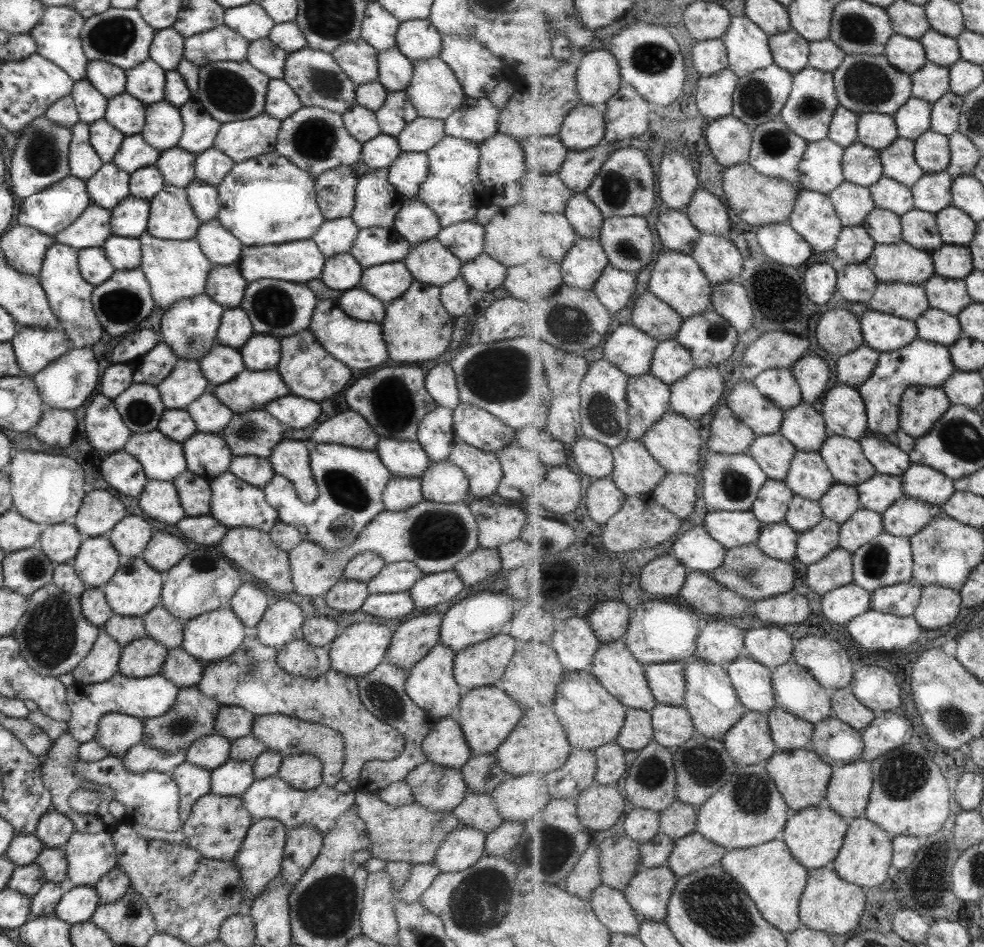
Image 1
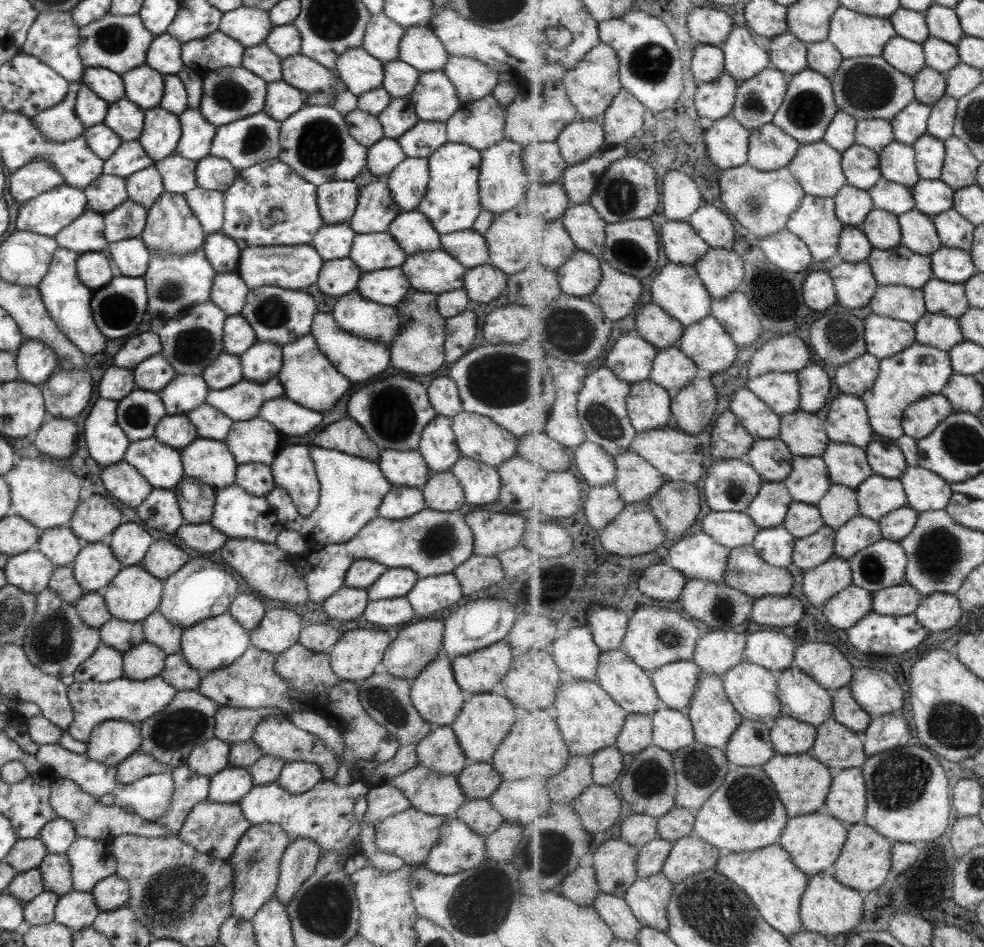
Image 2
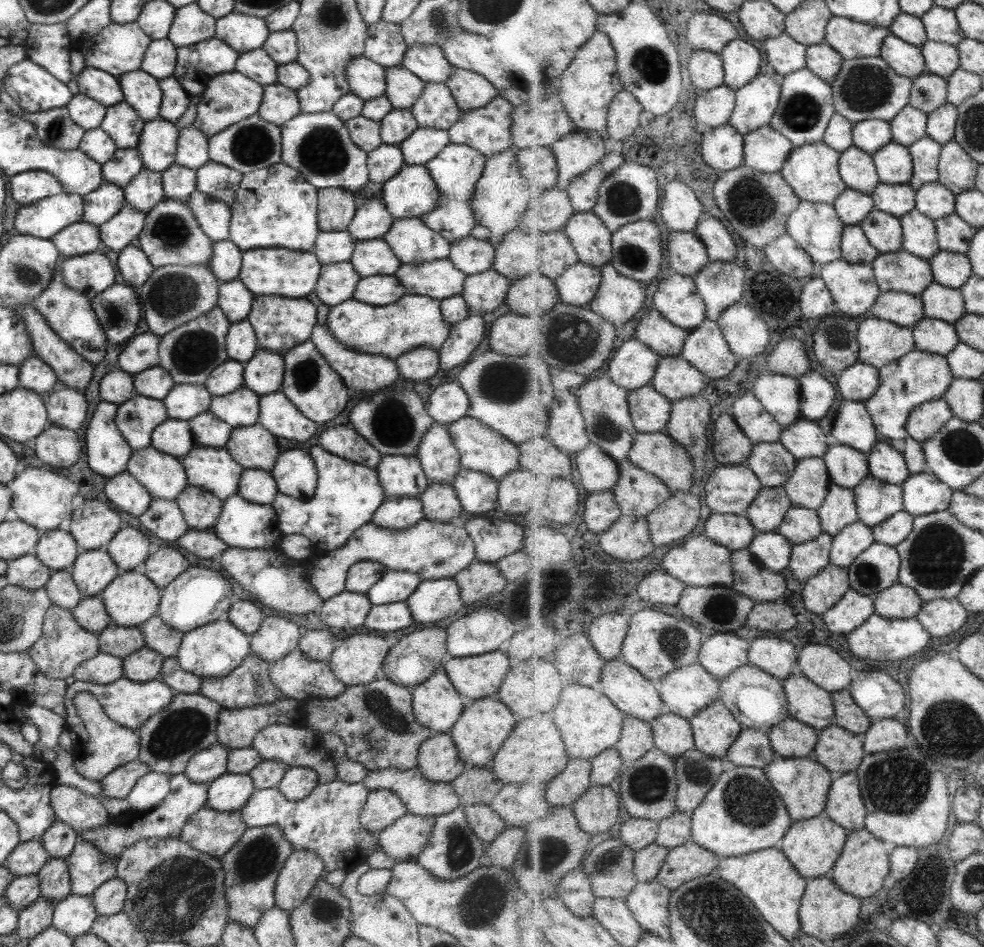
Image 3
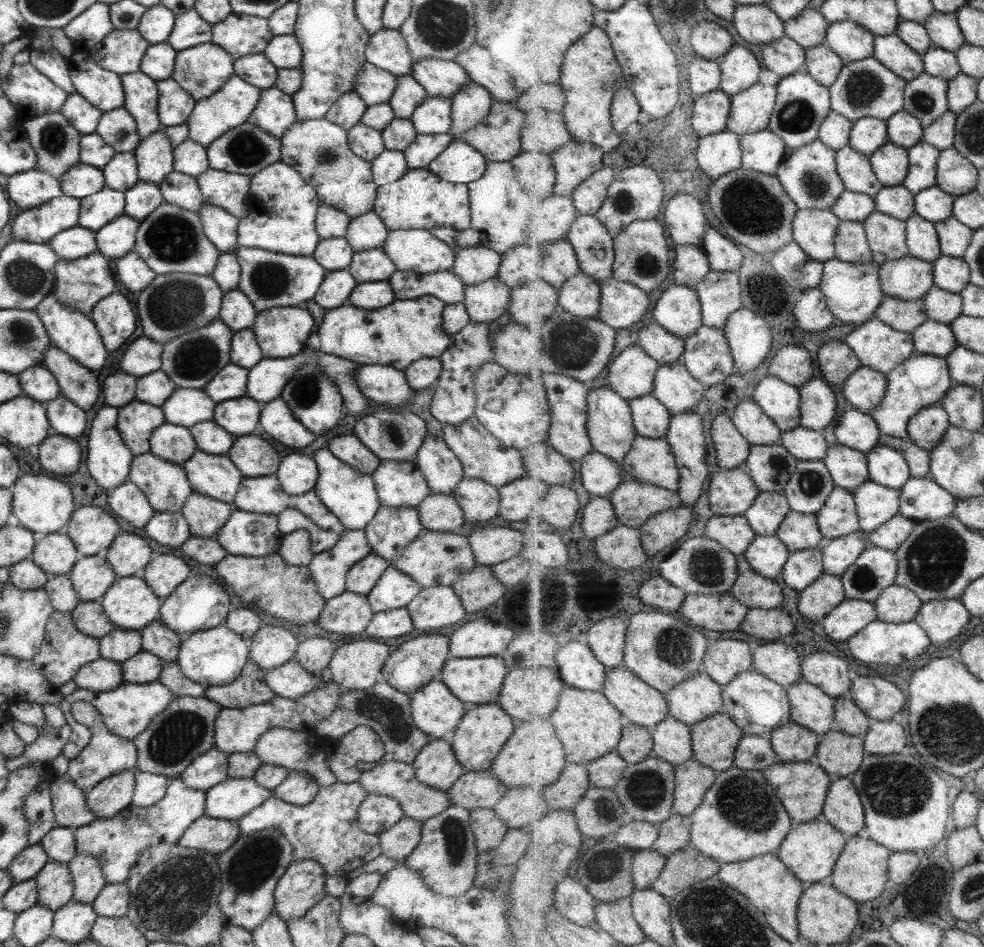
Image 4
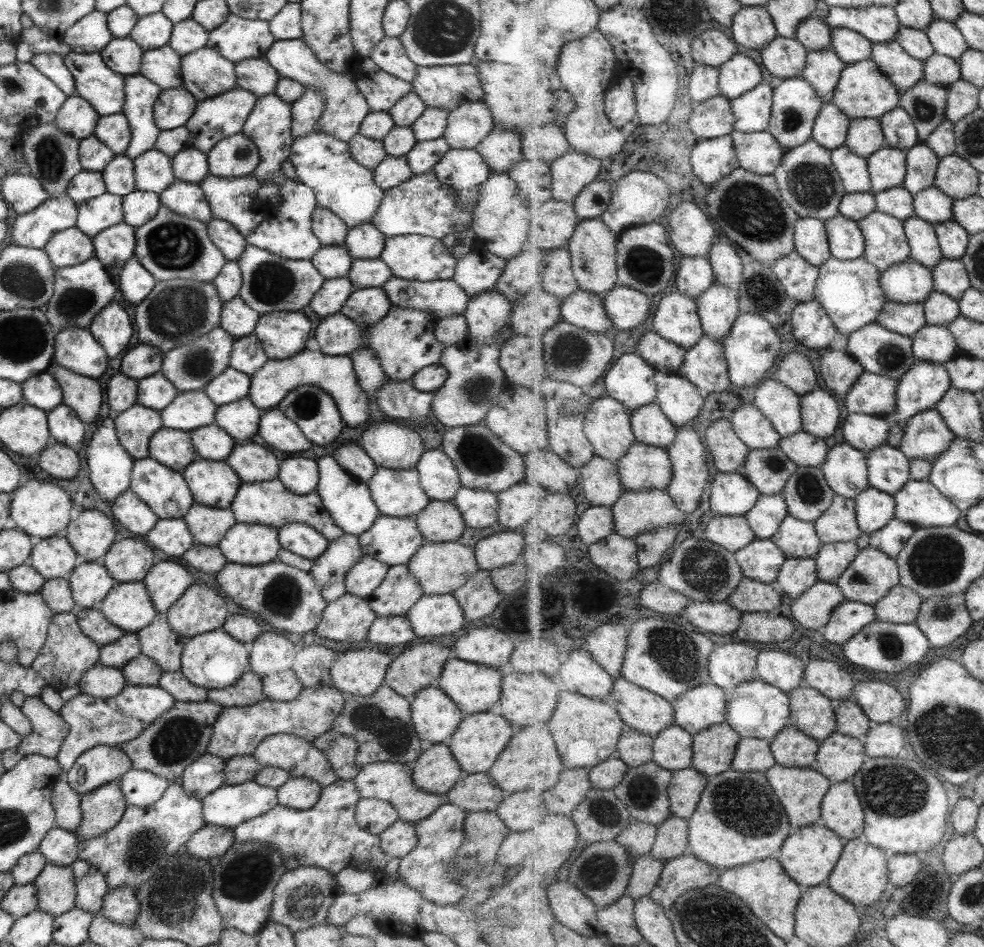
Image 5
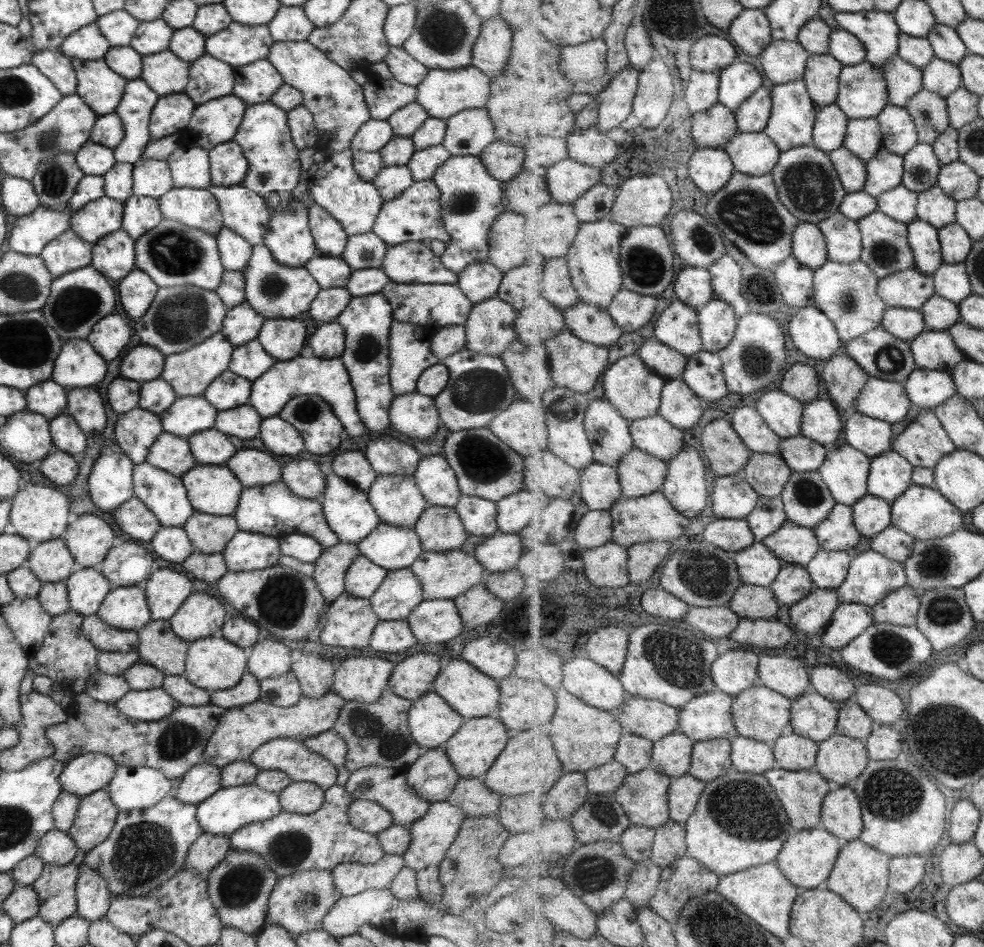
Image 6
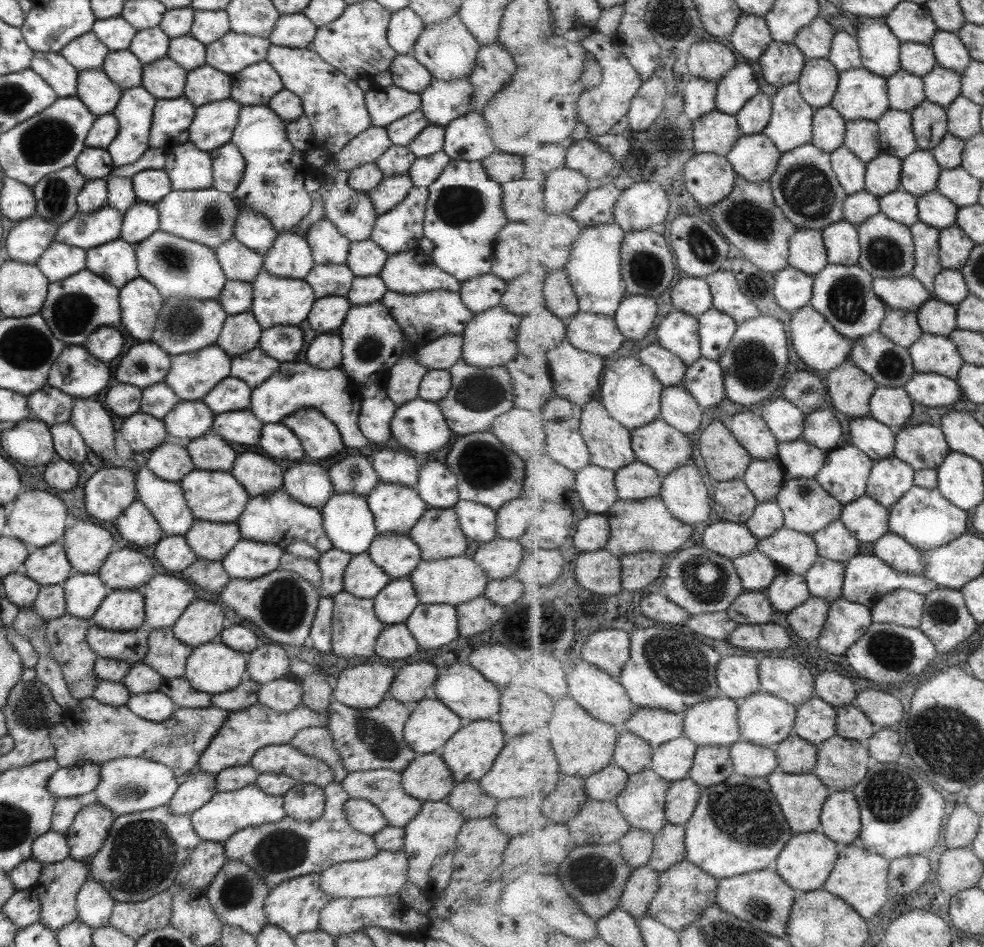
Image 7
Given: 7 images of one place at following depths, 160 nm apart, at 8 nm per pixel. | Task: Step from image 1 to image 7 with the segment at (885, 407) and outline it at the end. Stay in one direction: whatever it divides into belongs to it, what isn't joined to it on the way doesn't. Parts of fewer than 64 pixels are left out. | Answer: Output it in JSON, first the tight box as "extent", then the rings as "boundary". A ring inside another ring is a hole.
{"extent":[904,371,963,408],"boundary":[[[917,371],[904,387],[914,401],[931,408],[949,406],[963,398],[960,383],[944,374]]]}

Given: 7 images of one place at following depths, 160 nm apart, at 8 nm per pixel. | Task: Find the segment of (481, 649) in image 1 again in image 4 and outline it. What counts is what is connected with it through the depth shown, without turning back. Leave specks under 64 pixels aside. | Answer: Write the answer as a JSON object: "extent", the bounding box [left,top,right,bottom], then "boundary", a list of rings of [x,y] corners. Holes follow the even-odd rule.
{"extent":[439,656,509,704],"boundary":[[[486,656],[483,658],[449,658],[442,666],[439,681],[457,700],[471,704],[496,704],[503,678],[509,669],[504,666],[502,657]]]}

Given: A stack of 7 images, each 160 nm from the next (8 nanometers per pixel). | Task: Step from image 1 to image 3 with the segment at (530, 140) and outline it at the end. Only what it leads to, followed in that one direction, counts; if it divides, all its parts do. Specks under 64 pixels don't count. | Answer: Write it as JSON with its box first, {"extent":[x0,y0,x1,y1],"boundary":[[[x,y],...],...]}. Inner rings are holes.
{"extent":[516,147,560,189],"boundary":[[[533,147],[516,150],[518,173],[528,186],[553,189],[560,178],[556,154],[552,147]]]}

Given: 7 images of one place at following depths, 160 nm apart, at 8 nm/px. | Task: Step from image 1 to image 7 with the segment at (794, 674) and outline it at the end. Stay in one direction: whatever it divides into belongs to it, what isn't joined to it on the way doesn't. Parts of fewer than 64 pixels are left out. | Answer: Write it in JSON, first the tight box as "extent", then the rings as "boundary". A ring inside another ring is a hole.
{"extent":[795,695,838,748],"boundary":[[[814,695],[797,706],[795,733],[820,748],[825,741],[837,735],[838,709],[825,699]]]}

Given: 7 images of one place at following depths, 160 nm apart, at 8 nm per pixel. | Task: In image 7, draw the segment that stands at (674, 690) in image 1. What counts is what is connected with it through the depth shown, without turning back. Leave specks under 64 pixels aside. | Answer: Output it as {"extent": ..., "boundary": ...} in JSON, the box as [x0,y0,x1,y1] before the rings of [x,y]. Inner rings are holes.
{"extent":[684,697,741,746],"boundary":[[[717,697],[686,710],[684,736],[701,746],[731,746],[741,741],[739,701]]]}

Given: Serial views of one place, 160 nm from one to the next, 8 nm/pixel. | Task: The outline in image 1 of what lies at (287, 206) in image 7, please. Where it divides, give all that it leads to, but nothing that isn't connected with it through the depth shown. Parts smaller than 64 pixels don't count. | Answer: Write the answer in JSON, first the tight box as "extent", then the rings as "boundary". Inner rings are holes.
{"extent":[263,79,302,121],"boundary":[[[271,79],[267,84],[263,113],[283,121],[302,108],[298,96],[282,79]]]}

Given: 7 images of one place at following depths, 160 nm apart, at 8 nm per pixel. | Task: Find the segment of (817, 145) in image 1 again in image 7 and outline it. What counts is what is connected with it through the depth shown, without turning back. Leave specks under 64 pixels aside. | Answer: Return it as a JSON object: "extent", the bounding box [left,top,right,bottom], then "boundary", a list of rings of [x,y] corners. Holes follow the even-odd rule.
{"extent":[770,142,848,230],"boundary":[[[812,142],[783,153],[776,173],[770,179],[776,203],[799,228],[823,230],[844,220],[844,202],[848,192],[836,179],[832,153]]]}

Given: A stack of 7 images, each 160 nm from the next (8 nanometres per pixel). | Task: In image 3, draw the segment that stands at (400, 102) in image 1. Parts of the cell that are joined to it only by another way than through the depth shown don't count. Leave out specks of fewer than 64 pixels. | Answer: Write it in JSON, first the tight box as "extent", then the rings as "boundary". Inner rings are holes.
{"extent":[379,109,418,146],"boundary":[[[393,109],[379,122],[379,134],[383,144],[398,146],[418,126],[409,109]]]}

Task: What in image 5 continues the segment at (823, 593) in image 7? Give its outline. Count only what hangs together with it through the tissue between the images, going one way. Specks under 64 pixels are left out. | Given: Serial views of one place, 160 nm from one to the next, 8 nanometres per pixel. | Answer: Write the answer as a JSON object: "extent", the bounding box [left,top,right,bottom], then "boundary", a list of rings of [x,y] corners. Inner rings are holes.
{"extent":[816,542,860,583],"boundary":[[[855,542],[824,543],[820,553],[816,555],[820,580],[837,583],[839,577],[856,561],[860,554]]]}

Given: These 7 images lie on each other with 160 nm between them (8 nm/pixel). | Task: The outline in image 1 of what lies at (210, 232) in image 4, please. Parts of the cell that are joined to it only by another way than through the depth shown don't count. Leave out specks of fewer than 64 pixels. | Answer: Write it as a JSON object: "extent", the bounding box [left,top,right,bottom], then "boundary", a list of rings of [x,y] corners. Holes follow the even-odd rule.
{"extent":[184,180,218,223],"boundary":[[[193,180],[184,189],[189,206],[200,223],[209,222],[209,220],[216,218],[218,213],[218,198],[215,187]]]}

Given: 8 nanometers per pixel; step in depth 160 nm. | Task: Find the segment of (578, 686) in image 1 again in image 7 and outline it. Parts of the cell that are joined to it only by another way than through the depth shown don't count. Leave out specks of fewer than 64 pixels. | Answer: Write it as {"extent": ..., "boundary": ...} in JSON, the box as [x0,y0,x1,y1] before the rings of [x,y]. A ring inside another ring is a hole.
{"extent":[550,696,621,778],"boundary":[[[567,696],[556,702],[550,724],[553,750],[557,750],[557,758],[561,758],[561,770],[565,774],[586,778],[613,763],[621,728],[615,724],[601,722],[589,714],[575,698]]]}

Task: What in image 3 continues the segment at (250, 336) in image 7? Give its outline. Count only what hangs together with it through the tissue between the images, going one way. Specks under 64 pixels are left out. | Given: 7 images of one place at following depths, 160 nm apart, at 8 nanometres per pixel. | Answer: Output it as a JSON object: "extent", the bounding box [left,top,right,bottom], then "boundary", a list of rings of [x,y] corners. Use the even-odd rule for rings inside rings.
{"extent":[216,278,254,324],"boundary":[[[236,278],[220,283],[216,306],[222,310],[230,324],[246,321],[254,297]]]}

